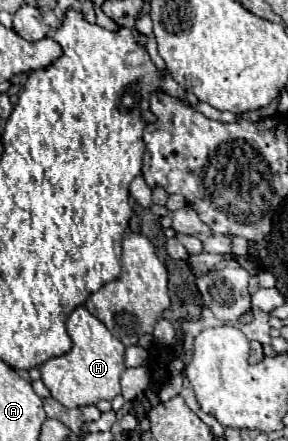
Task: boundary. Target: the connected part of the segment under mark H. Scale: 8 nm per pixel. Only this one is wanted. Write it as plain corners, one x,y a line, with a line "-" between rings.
77,306
69,314
65,326
67,334
73,340
73,348
67,354
51,358
39,366
43,384
47,386
51,396
65,408
83,408
97,404
99,400
113,400
121,392
119,376
127,368
125,344
115,338
93,314
89,314
85,306

